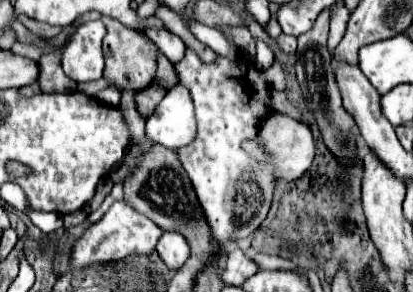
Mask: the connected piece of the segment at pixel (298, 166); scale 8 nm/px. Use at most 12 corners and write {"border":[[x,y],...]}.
{"border":[[271,111],[259,129],[277,179],[299,179],[315,157],[305,123]]}

